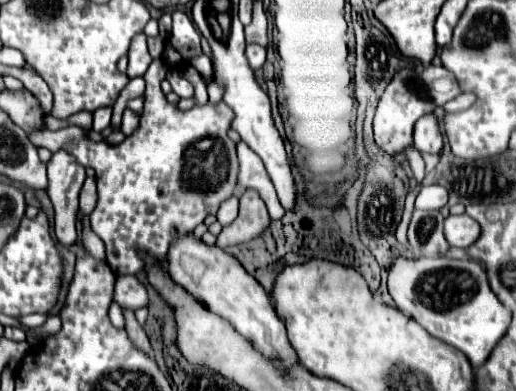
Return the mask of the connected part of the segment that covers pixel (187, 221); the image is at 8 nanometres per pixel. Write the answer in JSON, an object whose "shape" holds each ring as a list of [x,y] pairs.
{"shape":[[[163,58],[153,60],[143,76],[147,82],[147,90],[145,90],[145,108],[139,114],[139,126],[131,136],[127,136],[117,146],[89,140],[87,132],[79,126],[67,126],[57,132],[51,130],[27,132],[27,138],[31,140],[33,146],[47,148],[51,152],[65,150],[77,160],[77,164],[95,170],[99,200],[89,216],[89,222],[91,230],[103,240],[107,262],[111,264],[115,274],[137,274],[139,270],[145,268],[145,254],[157,260],[165,258],[169,246],[179,236],[191,234],[195,226],[199,226],[209,214],[217,214],[221,202],[231,198],[237,186],[239,162],[235,142],[227,136],[233,118],[231,110],[227,110],[223,102],[219,102],[217,106],[207,104],[207,106],[193,106],[191,110],[179,110],[177,106],[167,102],[165,94],[159,88],[165,74],[167,64],[163,62]]]}

